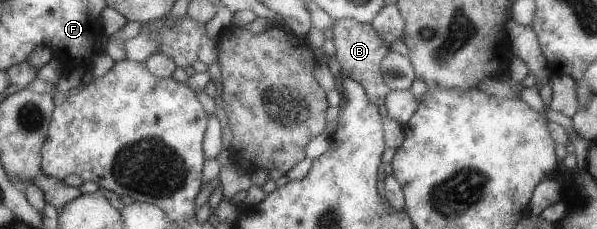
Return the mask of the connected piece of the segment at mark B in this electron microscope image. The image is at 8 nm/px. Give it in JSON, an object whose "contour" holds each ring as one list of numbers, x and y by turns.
{"contour":[[336,19,328,32,332,36,336,53,335,56,341,66,342,74,349,76,352,80,358,81,364,86,368,100,376,106,384,106,386,104,386,95,390,92,390,88,384,82,380,67,382,60,388,54,389,48,384,46,384,42,380,40,380,36,376,34,376,30,371,23,362,24,354,19]]}

